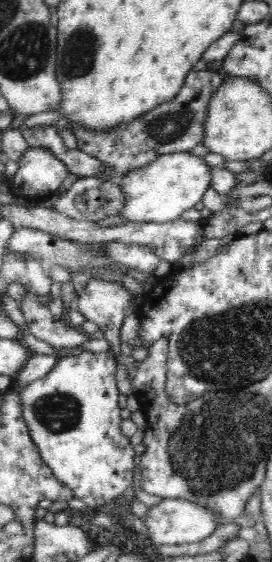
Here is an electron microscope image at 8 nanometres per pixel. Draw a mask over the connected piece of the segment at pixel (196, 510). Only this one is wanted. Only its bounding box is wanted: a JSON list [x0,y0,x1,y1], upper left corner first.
[144,499,219,546]

